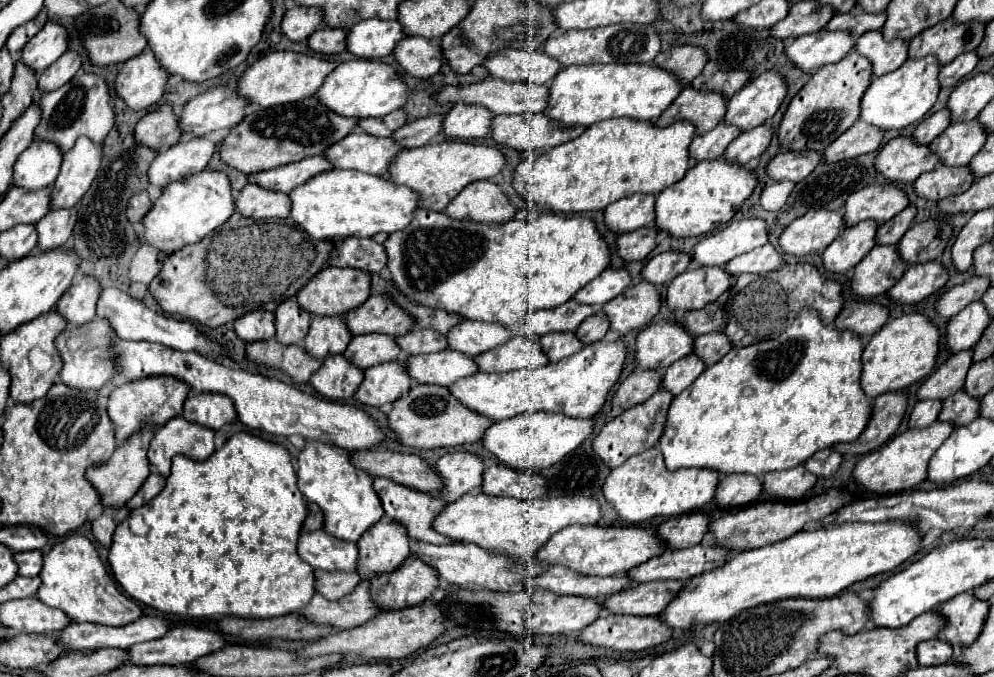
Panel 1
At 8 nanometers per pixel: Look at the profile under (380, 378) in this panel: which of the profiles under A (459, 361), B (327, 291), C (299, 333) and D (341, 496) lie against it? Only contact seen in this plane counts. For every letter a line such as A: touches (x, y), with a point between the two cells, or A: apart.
A: touches (407, 371)
B: apart
C: apart
D: apart

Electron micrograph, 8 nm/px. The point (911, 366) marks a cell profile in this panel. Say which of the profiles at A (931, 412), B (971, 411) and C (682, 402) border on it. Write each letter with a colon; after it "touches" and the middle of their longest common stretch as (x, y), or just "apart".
A: apart
B: apart
C: touches (861, 374)

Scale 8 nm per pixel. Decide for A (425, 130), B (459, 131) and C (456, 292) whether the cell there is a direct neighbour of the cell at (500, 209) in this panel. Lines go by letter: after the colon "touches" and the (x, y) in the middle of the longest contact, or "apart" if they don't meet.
A: apart
B: apart
C: touches (475, 220)

